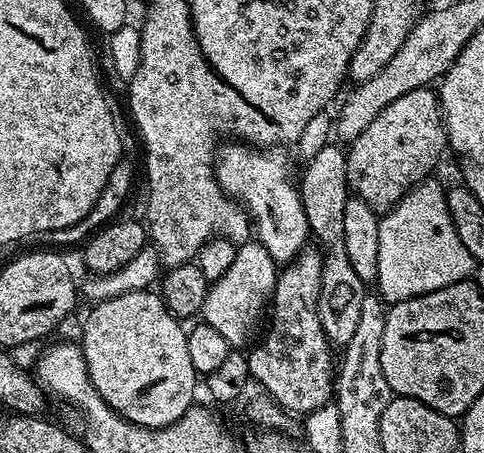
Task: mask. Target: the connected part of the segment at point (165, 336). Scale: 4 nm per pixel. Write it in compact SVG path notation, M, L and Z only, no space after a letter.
M152 289L127 292L107 302L96 303L85 318L85 331L79 345L89 368L89 375L107 405L137 426L166 426L183 416L194 405L193 393L199 390L199 375L191 368L187 353L187 330L165 307L160 293Z

